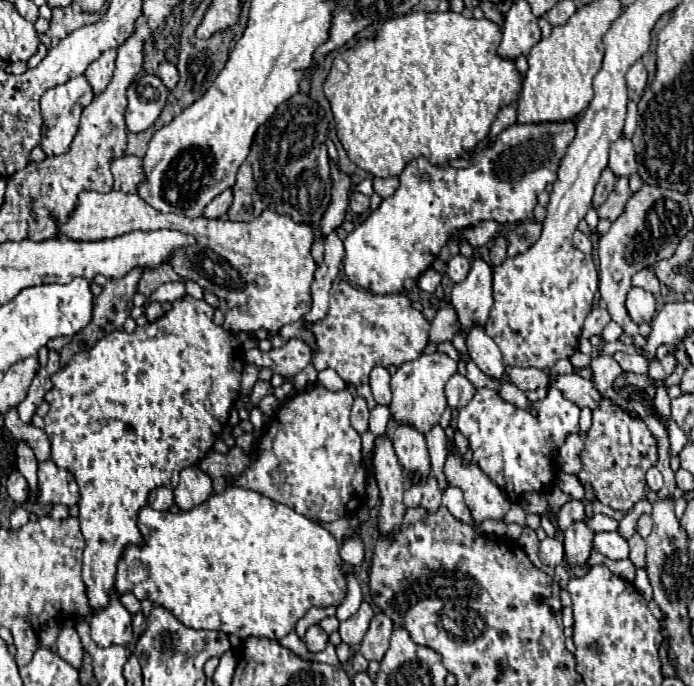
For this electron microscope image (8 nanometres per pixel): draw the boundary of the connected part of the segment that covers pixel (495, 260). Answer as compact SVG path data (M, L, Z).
M496 237L494 247L490 249L490 265L496 267L506 259L506 237Z

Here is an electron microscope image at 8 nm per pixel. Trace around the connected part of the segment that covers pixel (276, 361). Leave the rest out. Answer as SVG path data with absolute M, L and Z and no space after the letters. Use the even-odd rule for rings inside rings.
M290 339L280 349L270 349L268 353L260 349L246 351L246 361L256 367L270 367L282 377L294 377L310 363L310 347L300 339Z

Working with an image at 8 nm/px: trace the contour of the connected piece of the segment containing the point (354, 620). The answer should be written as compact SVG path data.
M362 601L360 609L358 609L350 619L346 619L346 621L340 623L338 633L340 633L342 641L348 643L350 647L358 645L358 643L362 641L362 637L366 635L372 617L374 617L374 609L372 609L372 605L366 603L366 601Z

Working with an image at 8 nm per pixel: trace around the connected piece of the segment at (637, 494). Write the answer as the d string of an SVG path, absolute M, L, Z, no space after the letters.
M602 397L598 409L592 413L592 427L586 433L580 433L584 449L580 453L582 469L578 471L578 479L582 485L590 485L600 503L628 513L636 501L646 495L646 471L658 461L658 445L656 437L650 433L646 423L614 401Z

